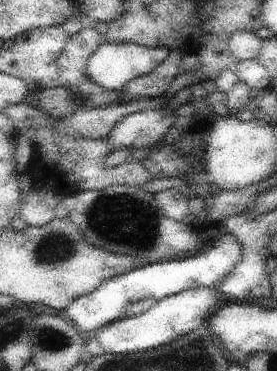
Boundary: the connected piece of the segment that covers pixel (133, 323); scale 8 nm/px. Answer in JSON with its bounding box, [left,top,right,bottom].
[94,286,224,354]

